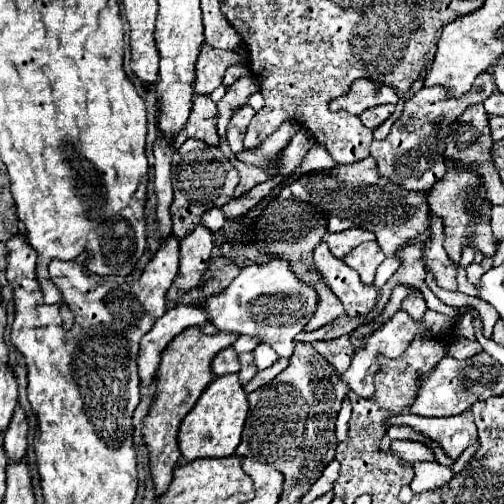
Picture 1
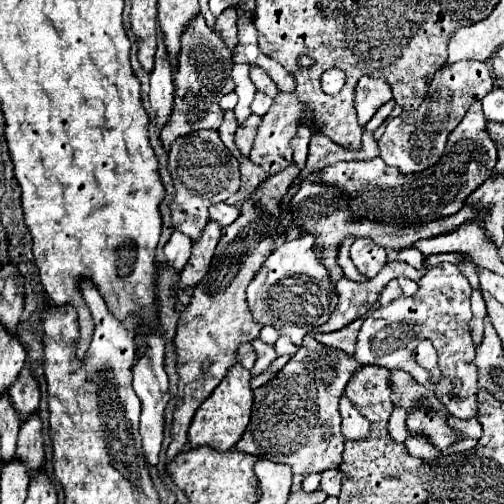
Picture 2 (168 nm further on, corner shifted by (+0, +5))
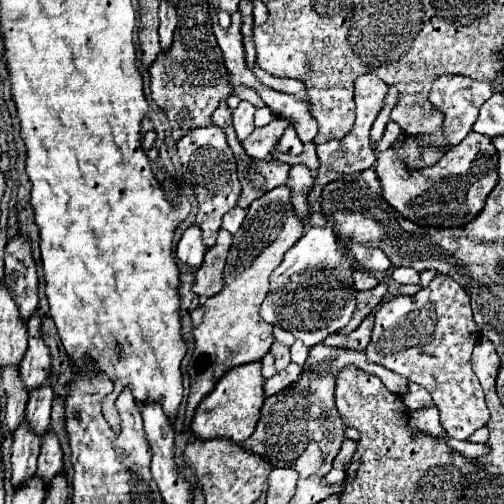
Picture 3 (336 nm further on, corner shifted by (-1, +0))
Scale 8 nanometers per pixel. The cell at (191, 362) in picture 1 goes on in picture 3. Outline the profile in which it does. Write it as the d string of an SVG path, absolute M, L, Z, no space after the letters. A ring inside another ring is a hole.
M287 184L277 186L269 194L253 200L247 208L245 222L241 230L233 236L233 246L229 252L229 262L225 266L225 286L217 296L207 298L195 312L191 312L193 320L193 336L195 336L195 352L189 362L189 378L191 392L187 398L187 426L195 414L199 402L209 394L209 388L217 384L217 380L231 368L261 360L271 344L273 326L261 320L259 308L269 290L269 276L281 264L285 252L305 234L305 224L297 216L291 204L291 188Z

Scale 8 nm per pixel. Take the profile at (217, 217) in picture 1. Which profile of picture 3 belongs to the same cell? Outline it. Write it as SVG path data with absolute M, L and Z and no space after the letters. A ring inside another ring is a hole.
M235 206L233 210L229 210L229 212L225 214L221 228L225 228L225 230L227 230L227 232L231 232L231 234L235 234L235 232L241 228L243 218L245 218L245 210L243 210L243 208L239 208L239 206Z

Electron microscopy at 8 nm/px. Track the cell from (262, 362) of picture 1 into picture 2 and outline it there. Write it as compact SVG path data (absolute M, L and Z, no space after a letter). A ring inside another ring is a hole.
M282 335L282 337L274 343L274 349L276 349L276 353L278 353L278 355L294 355L298 347L296 347L288 337L284 337L284 335Z

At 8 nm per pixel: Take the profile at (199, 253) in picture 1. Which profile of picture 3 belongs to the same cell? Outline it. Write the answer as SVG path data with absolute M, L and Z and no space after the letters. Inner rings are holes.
M219 230L217 244L207 250L205 262L197 272L197 282L193 286L193 292L201 298L215 296L223 288L223 270L225 260L231 248L231 234L227 230Z

